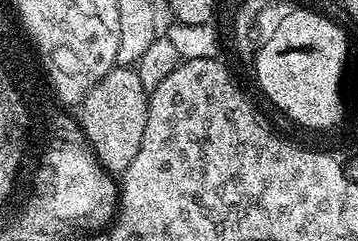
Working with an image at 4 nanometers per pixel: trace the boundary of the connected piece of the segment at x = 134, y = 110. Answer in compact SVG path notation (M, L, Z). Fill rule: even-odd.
M117 65L94 88L90 88L88 95L80 101L78 107L78 121L81 131L85 133L86 140L92 145L92 150L102 169L113 176L123 175L126 168L138 156L138 148L142 148L142 136L146 133L146 116L148 115L149 87L144 87L144 82L134 72L131 65Z

